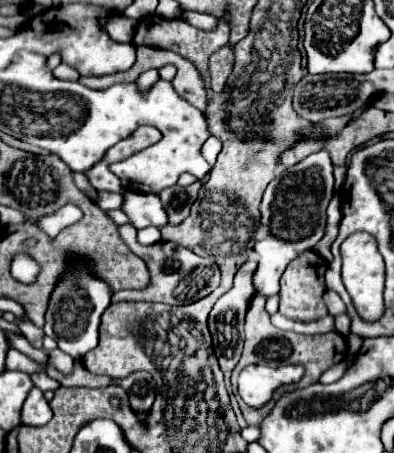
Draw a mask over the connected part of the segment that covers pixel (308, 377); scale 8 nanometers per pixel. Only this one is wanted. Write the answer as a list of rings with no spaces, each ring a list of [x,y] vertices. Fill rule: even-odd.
[[[256,295],[249,306],[247,315],[245,315],[245,347],[243,347],[243,355],[239,365],[235,367],[235,375],[249,363],[261,363],[261,365],[269,365],[269,367],[285,367],[285,365],[301,365],[305,367],[305,375],[292,385],[285,386],[277,390],[273,398],[259,410],[247,406],[243,400],[239,400],[239,406],[242,414],[248,424],[257,427],[265,418],[265,415],[274,407],[277,399],[279,399],[283,391],[303,388],[309,383],[319,381],[321,373],[327,371],[329,367],[333,367],[337,361],[347,357],[347,341],[345,337],[341,339],[339,333],[325,333],[325,335],[299,335],[299,333],[289,333],[289,331],[281,331],[277,327],[271,325],[269,315],[265,311],[265,299],[263,296]],[[311,349],[325,349],[325,353],[311,353]]]

